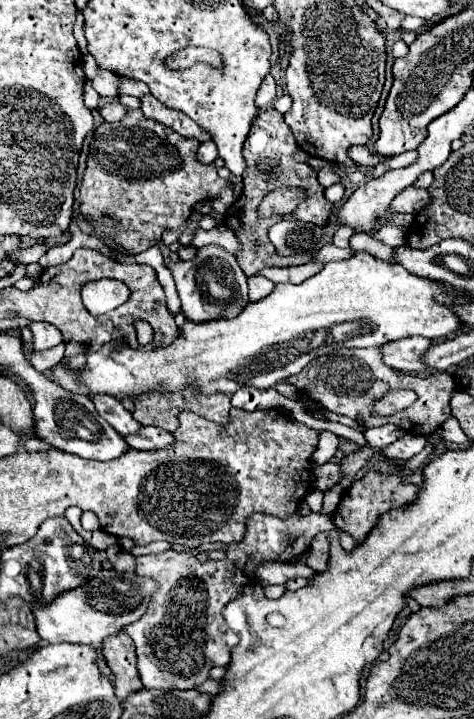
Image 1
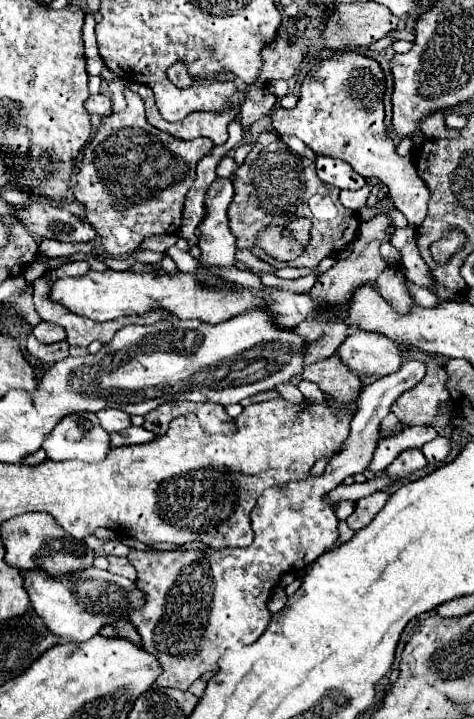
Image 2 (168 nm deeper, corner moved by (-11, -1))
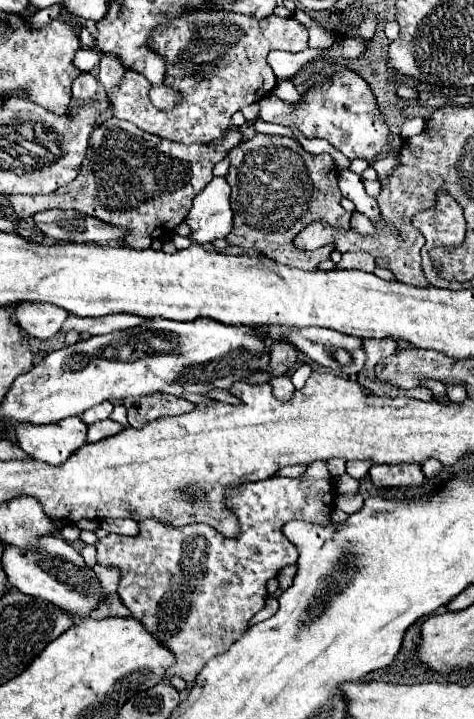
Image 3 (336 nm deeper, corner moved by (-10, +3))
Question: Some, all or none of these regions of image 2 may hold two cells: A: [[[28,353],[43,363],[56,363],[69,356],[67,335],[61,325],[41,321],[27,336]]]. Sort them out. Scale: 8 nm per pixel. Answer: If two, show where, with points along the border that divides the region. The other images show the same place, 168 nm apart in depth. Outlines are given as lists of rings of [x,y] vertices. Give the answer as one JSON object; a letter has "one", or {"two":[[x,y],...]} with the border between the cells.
{"A":{"two":[[31,334],[40,342],[47,344],[66,340]]}}

